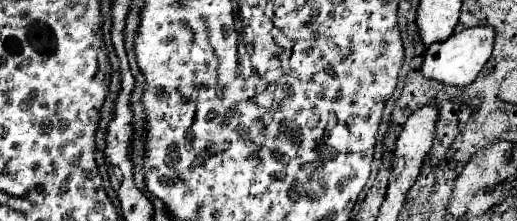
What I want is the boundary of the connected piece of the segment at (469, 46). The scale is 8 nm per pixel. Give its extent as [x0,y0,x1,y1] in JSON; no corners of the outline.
[420,26,494,88]

